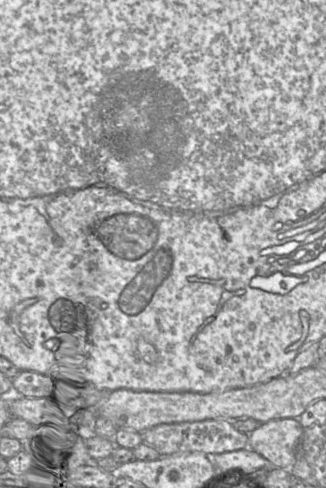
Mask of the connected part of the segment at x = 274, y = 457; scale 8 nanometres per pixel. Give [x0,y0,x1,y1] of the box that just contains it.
[246,419,303,469]

